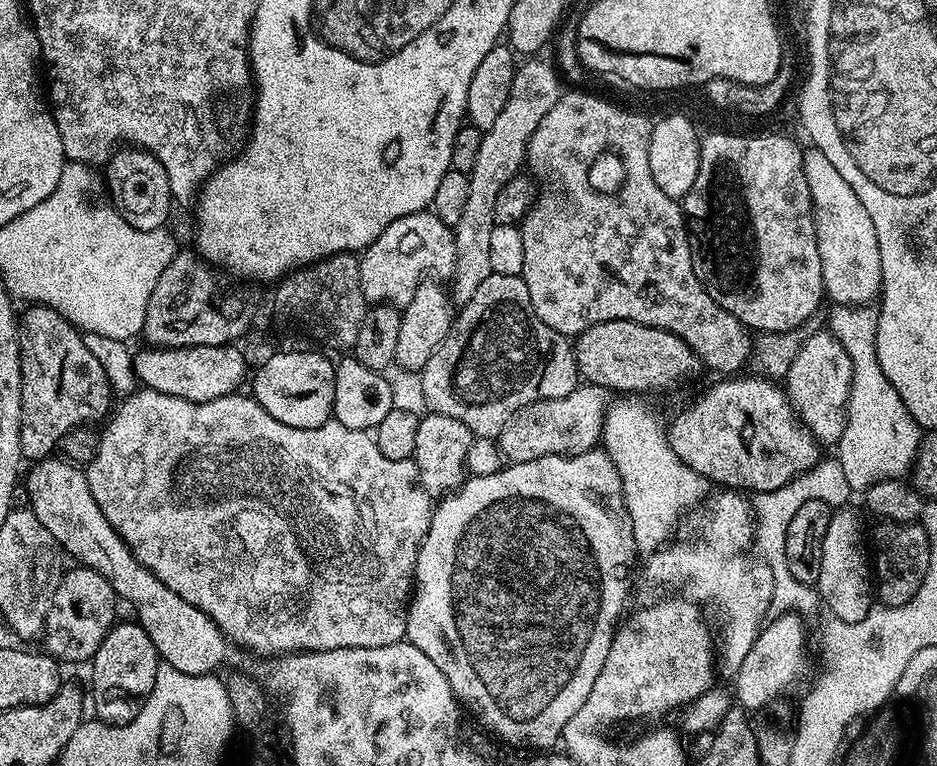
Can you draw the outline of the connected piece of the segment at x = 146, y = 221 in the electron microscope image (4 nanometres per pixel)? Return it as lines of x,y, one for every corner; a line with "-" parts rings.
135,146
121,147
108,157
104,170
108,192
112,195
110,203
122,218
126,218
126,222
130,222
130,226
138,230
154,230
167,225
168,215
174,207
170,178
166,178
166,170
152,152

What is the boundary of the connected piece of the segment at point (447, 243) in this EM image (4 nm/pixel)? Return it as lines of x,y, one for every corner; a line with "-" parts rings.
431,210
406,214
406,218
390,222
372,245
364,249
359,261
362,294
369,305
393,304
403,310
423,280
451,277
456,261
454,232

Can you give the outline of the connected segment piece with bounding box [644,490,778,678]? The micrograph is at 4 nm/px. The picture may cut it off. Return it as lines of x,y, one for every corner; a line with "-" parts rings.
736,490
717,492
720,493
716,497
713,495
695,513
697,516
696,521
692,524
692,532
686,533
681,540
673,539
645,559
648,561
644,564
644,576
656,584
661,584
664,588
681,588
684,591
681,593
687,599
700,606
709,604
712,607
712,612
716,615
717,622
720,623
720,632
718,628
718,668
719,671
721,668
728,678
732,678
735,677
738,666
742,666
742,658
746,658
746,654
750,654
750,646
754,646
761,628
766,623
766,617
769,615
769,613
767,614
768,607
772,604
772,595
776,592
778,577
772,573
771,566
765,560
761,560
759,555
750,551
754,544
756,525
749,497

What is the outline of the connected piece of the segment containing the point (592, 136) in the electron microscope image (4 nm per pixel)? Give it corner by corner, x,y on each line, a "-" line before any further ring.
568,92
561,95
560,100
538,122
538,130
528,143
528,154
526,157
526,168
530,173
538,191
532,201
532,209
526,213
522,223
519,225
522,234
522,270
520,275
526,282
526,290
530,290
530,302
534,306
534,314
550,330
560,332
569,338
575,338
590,326
598,322
610,322
611,320
629,320
630,322
642,322
646,326
654,326
666,330
670,334
678,334
700,359
705,369
713,368
716,374
736,374
740,367
751,361
754,347
754,336
749,329
745,328
743,322
734,318
730,310
722,310
714,298
702,286
702,282
694,274
692,269
692,247
688,241
688,226
684,209
680,200
670,198
670,194
662,194
658,182
654,182
654,174
650,174
650,134
652,133
653,121
647,120
640,112
631,112
628,108
619,108
600,96
591,96
588,92

